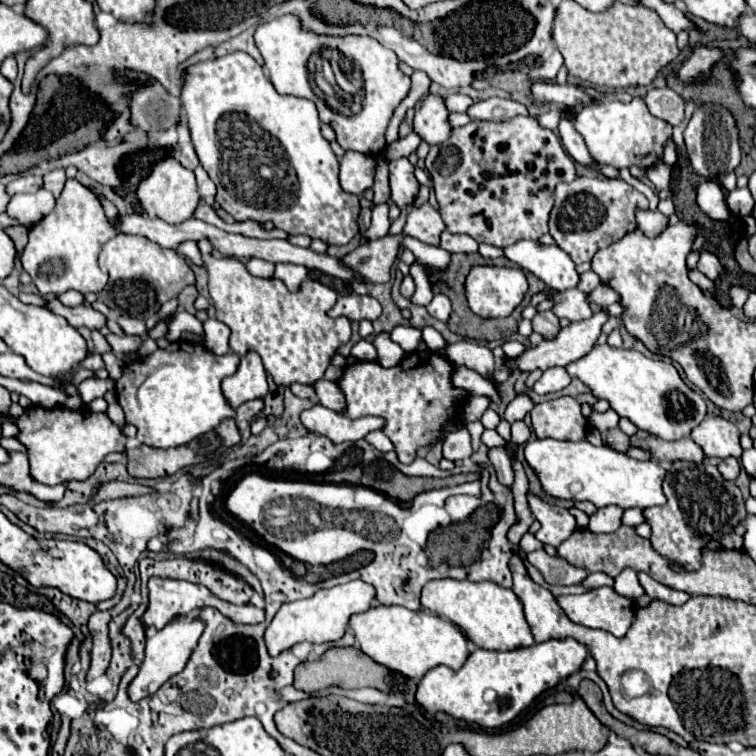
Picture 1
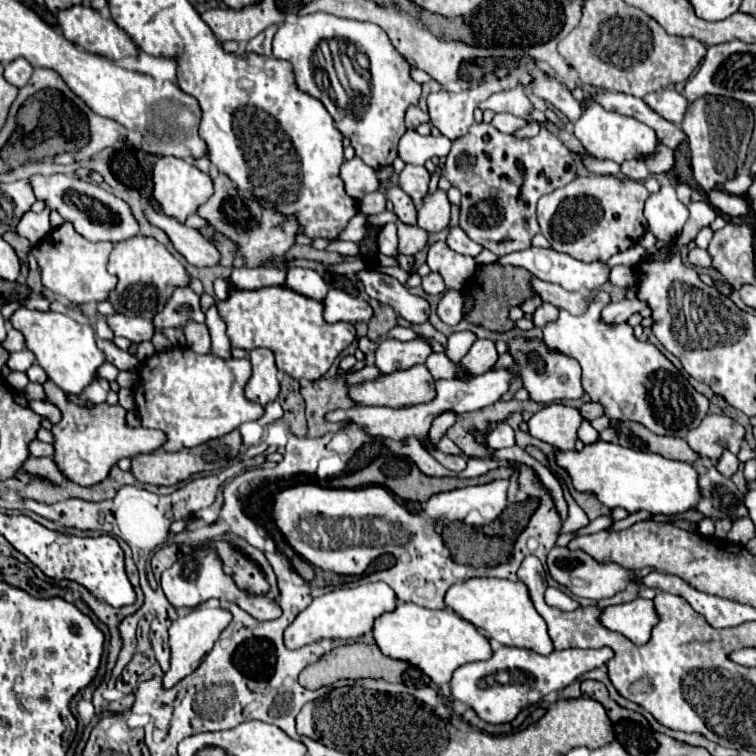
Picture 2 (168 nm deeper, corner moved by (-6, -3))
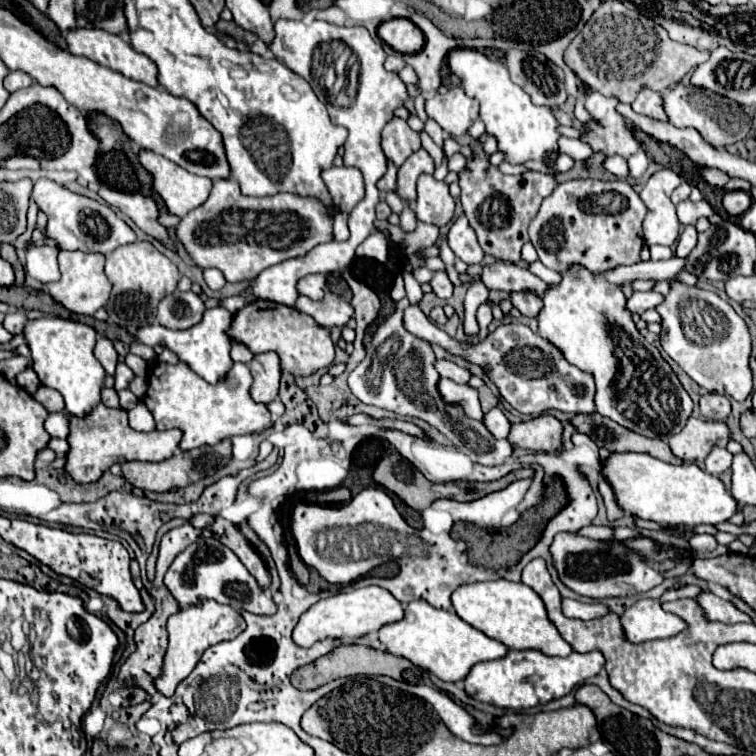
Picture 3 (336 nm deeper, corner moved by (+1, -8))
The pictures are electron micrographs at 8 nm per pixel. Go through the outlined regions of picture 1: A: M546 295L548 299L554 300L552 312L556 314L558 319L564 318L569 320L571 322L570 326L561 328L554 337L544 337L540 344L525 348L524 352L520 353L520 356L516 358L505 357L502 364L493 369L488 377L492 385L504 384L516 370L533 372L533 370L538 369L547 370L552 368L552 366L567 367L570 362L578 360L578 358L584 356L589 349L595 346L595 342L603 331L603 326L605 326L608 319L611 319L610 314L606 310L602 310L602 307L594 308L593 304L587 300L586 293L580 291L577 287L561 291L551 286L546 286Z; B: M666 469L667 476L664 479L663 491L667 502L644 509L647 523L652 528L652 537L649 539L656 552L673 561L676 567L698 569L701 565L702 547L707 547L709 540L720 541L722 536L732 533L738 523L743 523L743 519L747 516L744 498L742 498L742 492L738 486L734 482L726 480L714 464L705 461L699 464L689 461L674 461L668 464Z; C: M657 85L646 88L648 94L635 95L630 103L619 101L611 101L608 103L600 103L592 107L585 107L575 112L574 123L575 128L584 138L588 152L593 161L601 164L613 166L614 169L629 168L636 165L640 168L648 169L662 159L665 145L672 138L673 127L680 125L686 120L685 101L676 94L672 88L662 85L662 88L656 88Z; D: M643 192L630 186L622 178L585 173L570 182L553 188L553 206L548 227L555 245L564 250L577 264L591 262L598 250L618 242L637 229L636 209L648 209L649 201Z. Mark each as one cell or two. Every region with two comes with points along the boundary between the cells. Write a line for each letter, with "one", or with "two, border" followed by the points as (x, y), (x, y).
A: two, border (594, 308), (590, 316), (571, 323)
B: one
C: two, border (642, 95), (646, 107), (657, 118), (662, 119), (672, 127)
D: one

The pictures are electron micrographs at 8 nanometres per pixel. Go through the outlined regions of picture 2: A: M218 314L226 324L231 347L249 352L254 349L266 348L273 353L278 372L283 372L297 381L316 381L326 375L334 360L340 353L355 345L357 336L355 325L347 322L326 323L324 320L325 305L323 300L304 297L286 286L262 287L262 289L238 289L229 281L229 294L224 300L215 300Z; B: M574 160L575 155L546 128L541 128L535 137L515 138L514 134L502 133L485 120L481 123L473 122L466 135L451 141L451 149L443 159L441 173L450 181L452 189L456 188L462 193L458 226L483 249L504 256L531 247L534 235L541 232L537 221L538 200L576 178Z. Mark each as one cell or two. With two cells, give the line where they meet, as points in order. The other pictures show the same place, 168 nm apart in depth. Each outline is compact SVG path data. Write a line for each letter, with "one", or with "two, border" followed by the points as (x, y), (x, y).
A: one
B: one

